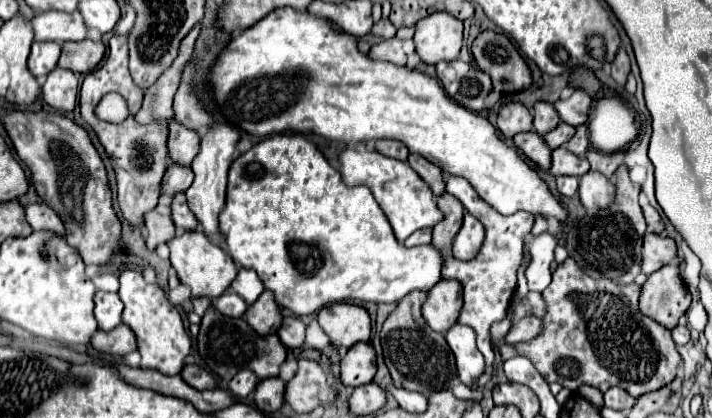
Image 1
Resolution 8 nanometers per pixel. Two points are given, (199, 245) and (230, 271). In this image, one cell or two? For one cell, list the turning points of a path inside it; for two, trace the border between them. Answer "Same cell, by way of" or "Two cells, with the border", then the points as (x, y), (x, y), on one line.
Same cell, by way of (221, 281)

